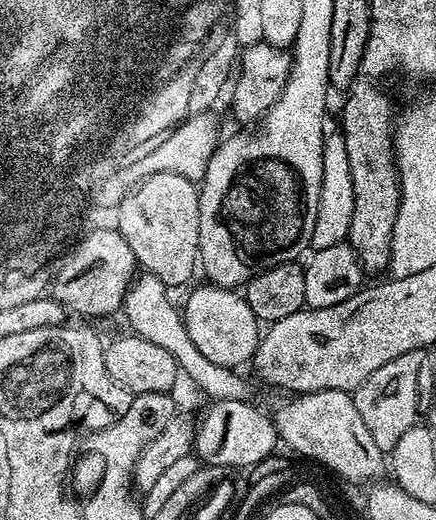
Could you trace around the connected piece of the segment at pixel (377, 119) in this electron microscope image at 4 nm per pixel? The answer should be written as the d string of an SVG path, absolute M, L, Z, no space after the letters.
M360 76L355 79L351 89L346 91L343 102L343 127L341 133L345 140L345 152L349 162L349 176L353 180L353 218L349 220L346 241L355 253L359 268L364 275L384 273L391 255L393 224L399 211L399 176L395 173L393 153L393 110L391 102L383 95L383 90L371 78Z

